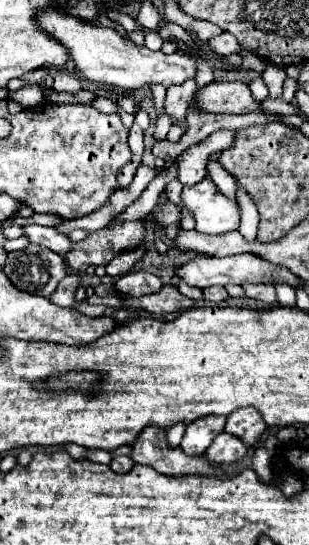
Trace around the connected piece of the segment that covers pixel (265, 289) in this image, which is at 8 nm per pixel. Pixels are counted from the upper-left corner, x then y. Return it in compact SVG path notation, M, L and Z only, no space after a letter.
M245 284L243 286L247 296L253 300L259 300L263 304L275 306L277 304L277 296L275 296L275 288L271 284Z

